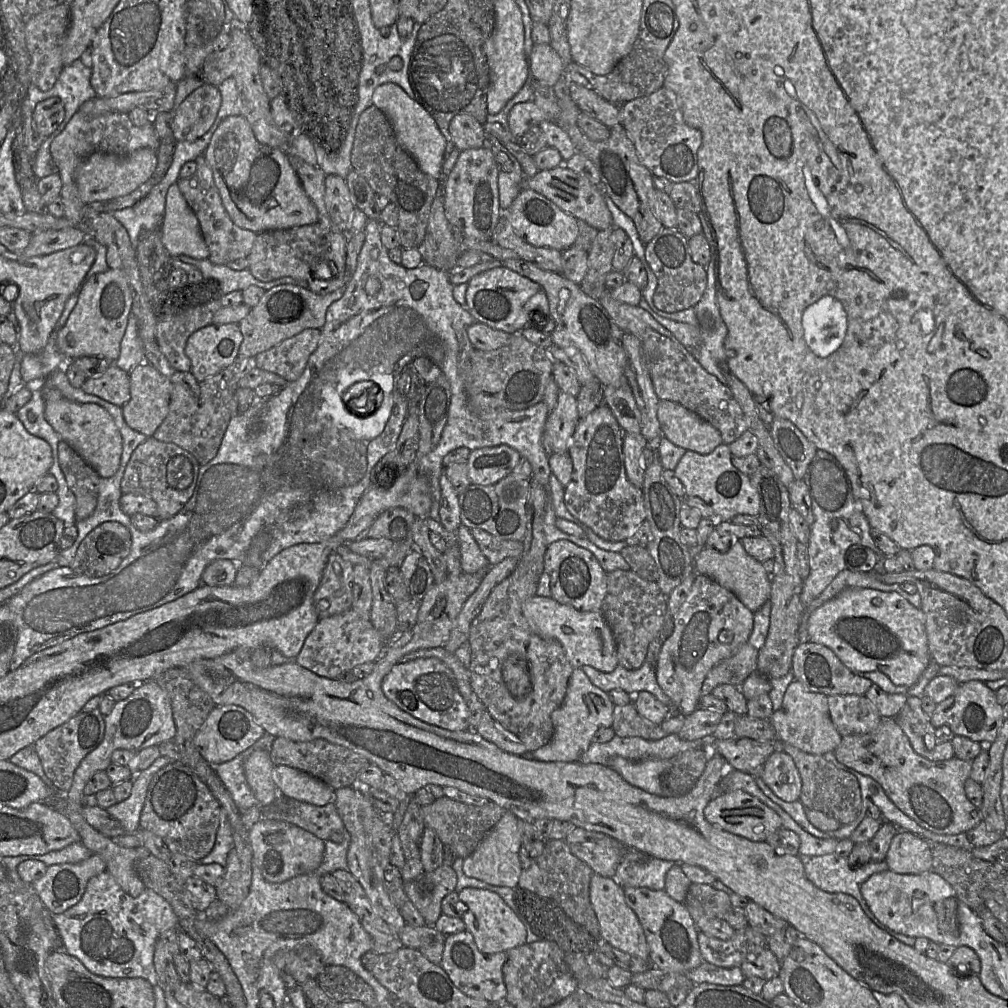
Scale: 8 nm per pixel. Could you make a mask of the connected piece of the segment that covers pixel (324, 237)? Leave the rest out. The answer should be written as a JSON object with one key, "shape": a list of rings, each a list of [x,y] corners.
{"shape":[[[318,222],[288,229],[269,230],[257,233],[250,253],[246,257],[248,269],[260,281],[268,282],[281,277],[292,277],[308,283],[308,289],[319,293],[330,285],[330,280],[313,277],[310,265],[315,257],[327,249],[329,232]]]}

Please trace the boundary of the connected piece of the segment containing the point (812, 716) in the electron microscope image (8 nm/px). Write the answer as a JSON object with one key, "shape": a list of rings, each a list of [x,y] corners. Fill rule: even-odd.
{"shape":[[[794,679],[785,692],[781,708],[774,711],[769,719],[776,731],[776,738],[813,755],[834,752],[843,737],[831,721],[827,698],[824,694],[807,690]]]}

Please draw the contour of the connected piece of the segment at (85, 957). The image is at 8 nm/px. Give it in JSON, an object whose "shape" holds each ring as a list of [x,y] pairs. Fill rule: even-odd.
{"shape":[[[106,870],[88,881],[77,904],[61,914],[52,914],[52,921],[61,938],[62,949],[76,957],[91,973],[106,978],[143,978],[153,986],[158,984],[153,965],[156,943],[164,931],[174,928],[180,930],[178,917],[163,897],[147,888],[139,896],[132,897]]]}

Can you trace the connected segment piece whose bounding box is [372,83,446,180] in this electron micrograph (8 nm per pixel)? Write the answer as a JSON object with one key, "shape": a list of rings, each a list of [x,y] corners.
{"shape":[[[395,83],[378,86],[373,92],[372,102],[390,120],[401,148],[414,158],[421,171],[439,180],[446,157],[446,140],[433,117]]]}

